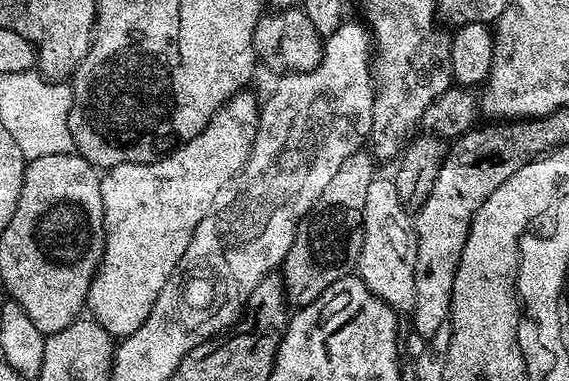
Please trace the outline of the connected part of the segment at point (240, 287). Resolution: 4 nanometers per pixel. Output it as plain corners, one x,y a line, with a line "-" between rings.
352,20
342,22
340,28
335,33
328,35
324,39
321,63
314,70
289,72
284,75
286,78
278,80
277,87
273,90
273,95
266,102
264,99
261,106
261,122
257,126
257,138
253,141
253,147
244,168
234,176
232,182
229,183
224,191
223,204
214,206
211,213
199,224
199,228
193,234
191,244
187,244
187,252
183,252
179,264
173,269
173,275
170,276
169,282
163,284
163,288
159,292
159,296
155,300
147,320
134,334
128,335
130,340
133,342
161,342
163,340
161,344
167,346
167,348
173,348
180,358
187,356
187,352
191,352
195,347
224,335
242,317
245,304
248,302
251,292
255,292
255,288
263,279
274,273
284,263
287,252
293,243
293,238
297,235
297,228
301,225
301,221
305,219
306,214
309,213
309,209
321,199
327,184
331,184
331,180
335,180
335,172
339,172
339,168
343,168
343,160
347,160
347,156
358,153
362,149
361,141
364,138
366,141
373,130
375,79
371,73
371,34
364,25
362,26
357,22
352,22

